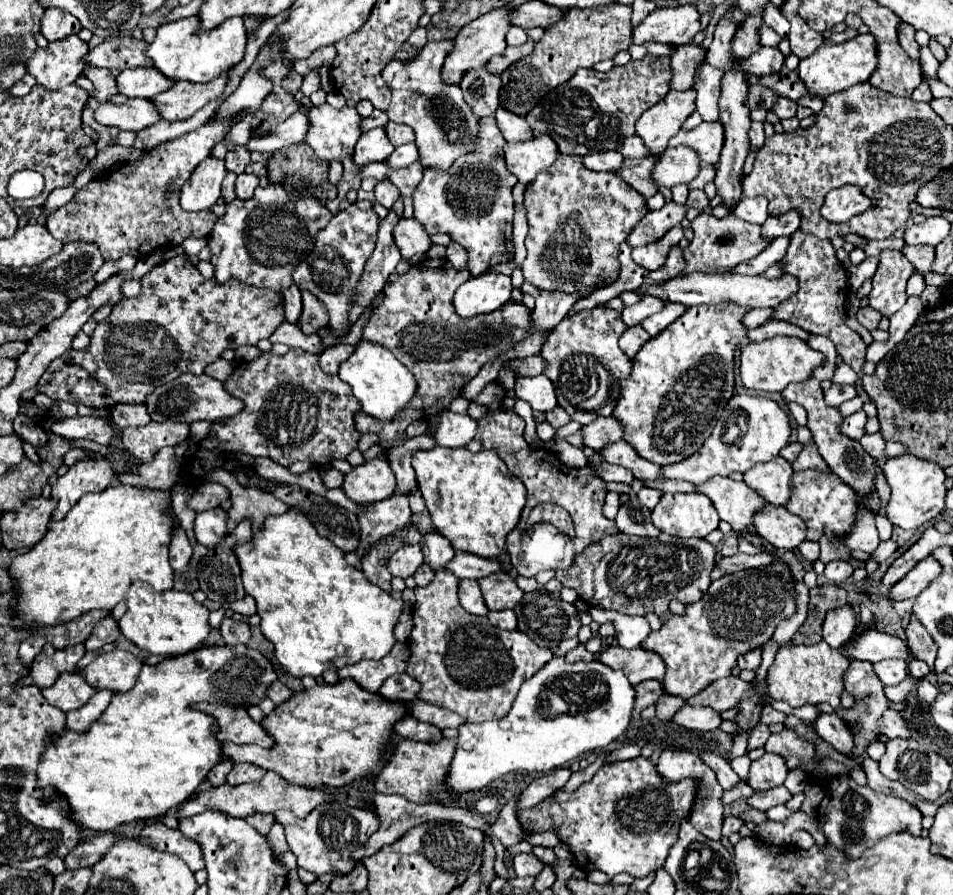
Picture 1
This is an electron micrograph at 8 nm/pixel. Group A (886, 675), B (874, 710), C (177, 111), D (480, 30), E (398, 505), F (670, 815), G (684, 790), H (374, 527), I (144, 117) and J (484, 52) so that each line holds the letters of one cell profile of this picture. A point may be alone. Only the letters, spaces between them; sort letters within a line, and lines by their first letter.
A
B
C
D J
E H
F G
I

